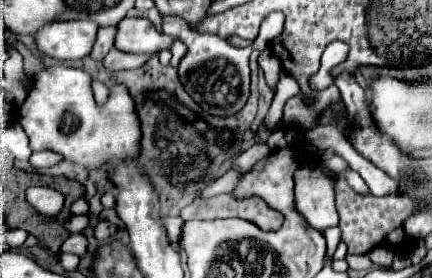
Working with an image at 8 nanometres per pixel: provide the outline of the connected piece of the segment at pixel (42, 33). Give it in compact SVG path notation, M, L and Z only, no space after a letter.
M88 19L46 23L34 33L34 39L42 53L60 61L70 61L90 55L98 29L100 25Z

